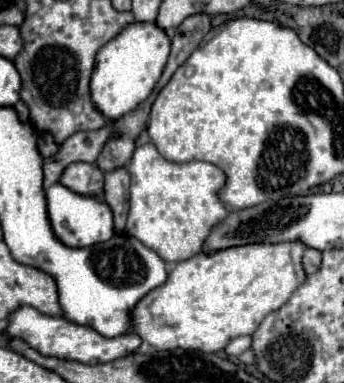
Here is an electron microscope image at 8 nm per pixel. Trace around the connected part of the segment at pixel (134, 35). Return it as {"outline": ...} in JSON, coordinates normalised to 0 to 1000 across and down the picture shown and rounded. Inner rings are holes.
{"outline":[[[384,57],[355,73],[343,94],[308,110],[279,141],[273,204],[262,209],[262,240],[273,277],[308,313],[343,313],[349,303],[395,287],[442,245],[453,214],[471,198],[494,141],[500,104],[477,73],[448,57]]]}

